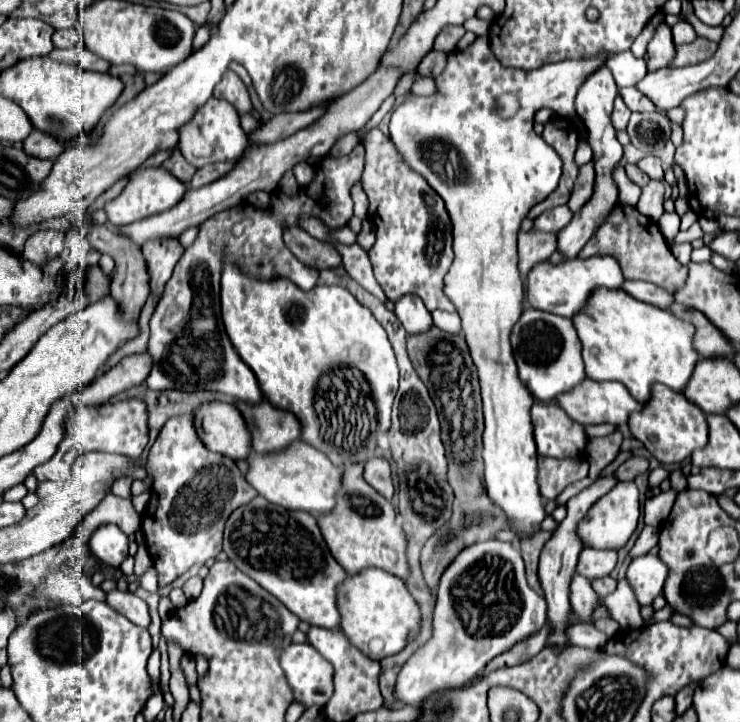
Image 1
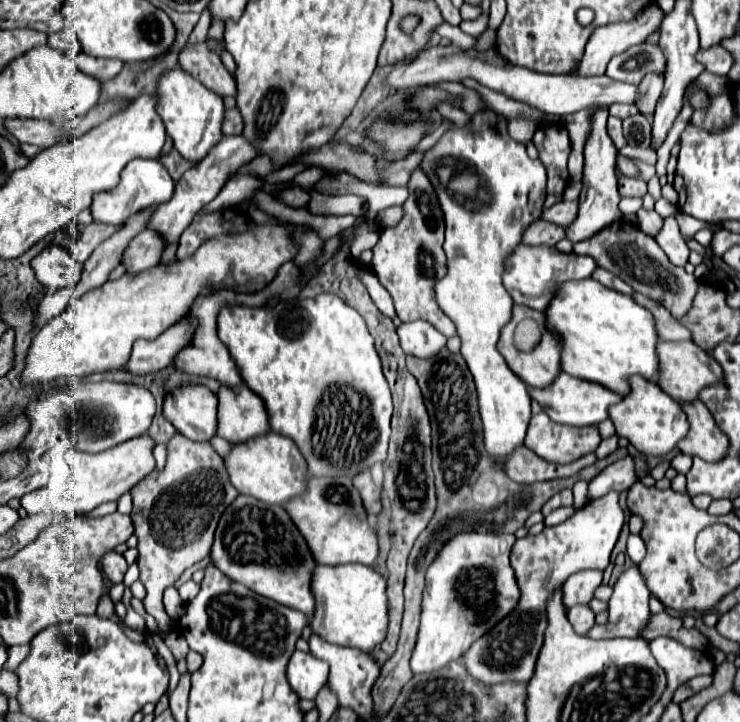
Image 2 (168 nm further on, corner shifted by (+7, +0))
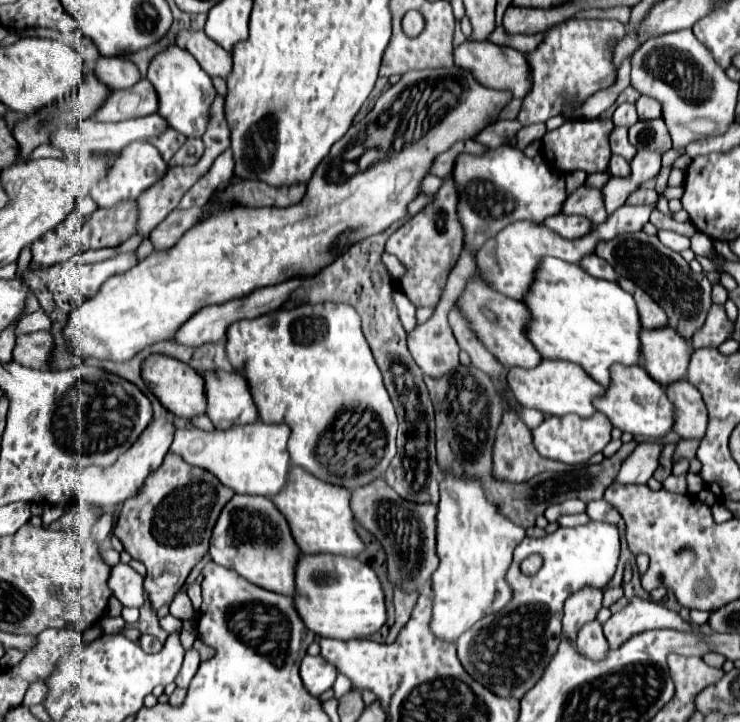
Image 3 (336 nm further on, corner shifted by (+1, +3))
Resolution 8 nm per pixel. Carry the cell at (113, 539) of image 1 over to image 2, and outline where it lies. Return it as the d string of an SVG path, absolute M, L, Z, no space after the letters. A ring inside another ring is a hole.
M113 548L107 550L107 552L101 556L101 566L103 566L105 576L107 576L113 584L123 582L123 576L125 576L125 570L127 570L127 562L125 562L123 554L115 552Z

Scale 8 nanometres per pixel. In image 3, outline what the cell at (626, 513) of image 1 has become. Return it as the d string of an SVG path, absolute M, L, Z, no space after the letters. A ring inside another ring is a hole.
M591 521L585 527L559 527L555 533L543 537L543 539L531 539L525 537L523 543L515 549L515 557L509 565L509 571L505 575L505 581L509 583L513 597L511 601L501 609L501 613L491 613L485 615L465 631L457 639L457 657L465 671L483 687L493 691L497 697L515 697L523 699L523 695L541 679L543 671L547 669L549 661L553 659L557 645L561 641L561 617L563 617L563 603L567 597L573 593L581 591L583 587L595 587L595 589L605 589L607 583L611 581L619 561L619 531L615 525L601 523L601 521ZM531 553L543 555L543 567L539 569L537 575L525 577L519 569L521 561L529 557Z

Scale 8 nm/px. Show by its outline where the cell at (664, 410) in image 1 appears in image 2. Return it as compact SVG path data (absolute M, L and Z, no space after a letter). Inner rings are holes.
M633 376L631 386L633 390L623 398L623 402L609 408L609 418L617 428L617 436L627 438L645 456L667 456L689 432L687 414L681 410L679 402L675 402L657 386L657 382Z

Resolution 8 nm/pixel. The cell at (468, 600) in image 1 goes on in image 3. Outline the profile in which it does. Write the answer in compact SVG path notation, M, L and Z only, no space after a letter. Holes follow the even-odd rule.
M447 471L439 481L439 495L437 553L441 563L433 573L435 603L431 631L439 639L455 641L483 615L501 611L509 603L511 589L503 581L503 573L507 573L513 549L525 539L525 529L511 523L487 501L479 479L459 479Z

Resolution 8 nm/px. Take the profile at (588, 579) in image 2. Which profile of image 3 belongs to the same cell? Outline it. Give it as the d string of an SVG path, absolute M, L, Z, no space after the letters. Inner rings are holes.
M583 589L571 595L565 603L565 617L563 617L563 637L575 641L579 627L593 621L601 609L603 593L595 589Z

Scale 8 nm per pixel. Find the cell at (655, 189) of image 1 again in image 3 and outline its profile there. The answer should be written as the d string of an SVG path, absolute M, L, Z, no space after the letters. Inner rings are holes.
M659 231L659 241L663 245L667 245L669 249L673 249L675 253L681 253L685 249L689 249L689 237L683 237L679 233L673 233L673 231Z

